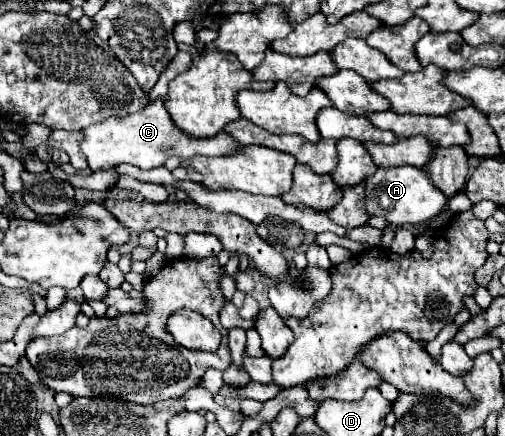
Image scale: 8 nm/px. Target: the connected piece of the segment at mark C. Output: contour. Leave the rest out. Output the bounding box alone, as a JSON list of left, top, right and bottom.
[80,99,240,171]

